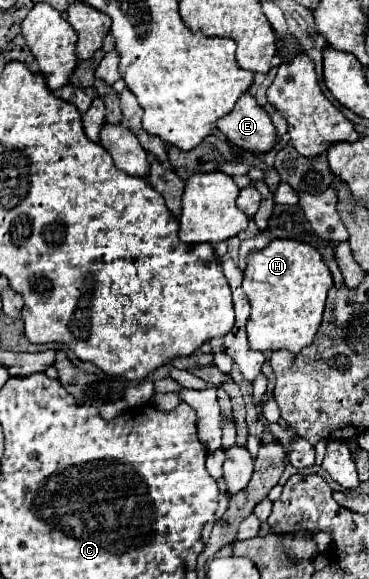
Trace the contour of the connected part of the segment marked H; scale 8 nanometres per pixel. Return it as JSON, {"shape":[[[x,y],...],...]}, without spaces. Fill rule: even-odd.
{"shape":[[[274,239],[262,251],[254,251],[248,257],[250,257],[250,261],[246,263],[242,289],[252,307],[250,319],[246,323],[250,347],[256,351],[286,349],[290,353],[300,353],[300,349],[304,349],[306,345],[310,345],[314,341],[318,325],[322,321],[326,293],[332,285],[332,275],[330,275],[328,267],[324,265],[320,253],[312,245],[294,241],[294,239]]]}

